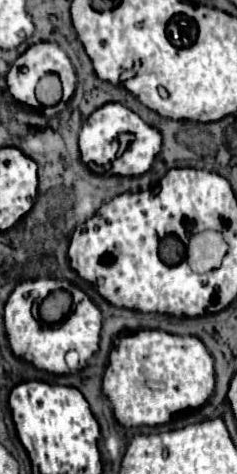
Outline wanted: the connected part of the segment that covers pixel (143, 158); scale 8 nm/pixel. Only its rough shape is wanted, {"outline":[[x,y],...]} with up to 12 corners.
{"outline":[[121,103],[89,115],[81,159],[105,175],[143,175],[161,134]]}

